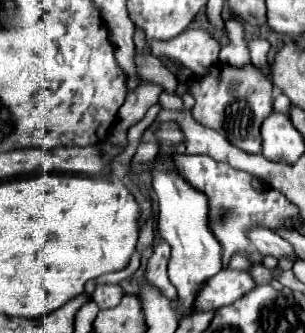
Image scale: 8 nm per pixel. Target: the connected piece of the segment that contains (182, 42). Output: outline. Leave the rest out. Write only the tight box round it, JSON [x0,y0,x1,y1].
[150,30,220,76]

